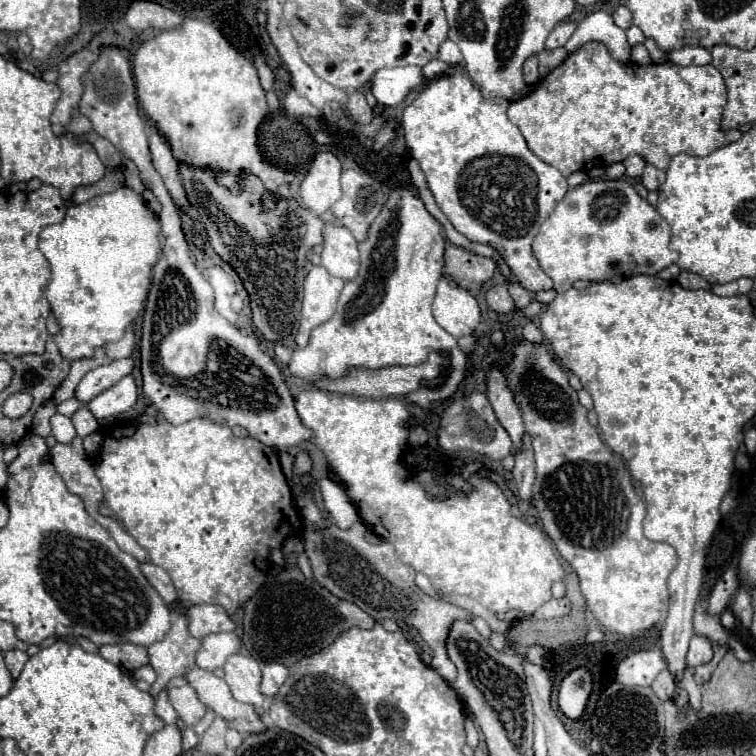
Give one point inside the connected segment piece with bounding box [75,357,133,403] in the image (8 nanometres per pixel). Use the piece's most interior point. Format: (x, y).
(102, 378)

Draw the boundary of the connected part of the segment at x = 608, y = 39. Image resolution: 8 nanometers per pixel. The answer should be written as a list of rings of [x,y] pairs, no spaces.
[[[595,11],[591,15],[587,15],[579,23],[579,27],[571,35],[571,39],[565,43],[565,49],[569,53],[573,53],[587,41],[601,41],[601,43],[605,43],[609,53],[619,63],[629,63],[631,61],[631,47],[629,47],[629,43],[625,39],[625,31],[619,29],[613,23],[613,17],[609,13],[605,13],[605,11]]]

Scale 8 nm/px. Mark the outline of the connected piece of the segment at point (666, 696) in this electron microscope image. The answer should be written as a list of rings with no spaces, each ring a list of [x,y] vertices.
[[[665,669],[661,671],[655,681],[651,683],[651,689],[655,691],[655,695],[661,699],[661,701],[669,701],[673,697],[673,691],[675,691],[675,679],[673,675]]]

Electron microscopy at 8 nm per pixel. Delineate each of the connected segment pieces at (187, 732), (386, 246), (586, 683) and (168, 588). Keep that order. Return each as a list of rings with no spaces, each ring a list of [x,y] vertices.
[[[177,721],[177,725],[183,729],[183,749],[185,751],[189,751],[189,749],[193,749],[195,745],[197,745],[197,735],[191,731],[191,727],[187,727],[187,725],[183,725],[181,721]]]
[[[395,187],[387,203],[383,205],[379,217],[371,223],[367,239],[359,243],[361,269],[353,281],[347,281],[335,315],[313,329],[311,343],[297,349],[289,361],[289,371],[305,381],[315,381],[319,377],[337,379],[347,373],[347,367],[391,367],[391,365],[419,365],[427,359],[429,351],[455,351],[457,339],[449,335],[433,317],[431,305],[435,297],[437,283],[443,277],[443,255],[445,239],[443,225],[425,209],[423,201],[411,187]]]
[[[577,667],[565,675],[559,687],[559,707],[569,719],[579,719],[585,711],[587,699],[593,689],[591,671]]]
[[[141,563],[141,573],[147,577],[147,581],[157,589],[157,593],[163,597],[163,601],[167,605],[175,603],[177,601],[177,593],[175,593],[175,587],[169,579],[169,575],[159,567],[159,565],[153,565],[153,563]]]

